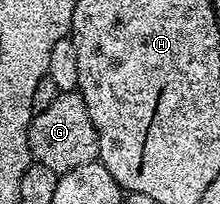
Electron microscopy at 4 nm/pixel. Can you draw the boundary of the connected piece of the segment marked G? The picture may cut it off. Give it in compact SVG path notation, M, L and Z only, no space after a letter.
M79 91L60 93L54 103L46 107L46 111L33 116L28 128L28 149L35 164L50 167L50 171L57 175L74 171L74 167L82 167L82 163L90 163L99 158L98 135Z

